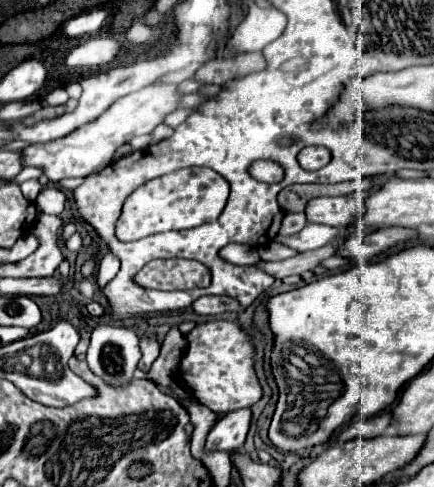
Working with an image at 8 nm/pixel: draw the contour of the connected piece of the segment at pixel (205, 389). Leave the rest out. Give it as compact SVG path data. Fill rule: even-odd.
M235 321L201 323L187 335L187 341L177 377L191 387L193 397L201 405L225 415L233 409L251 407L259 401L261 385L253 373L253 347Z

